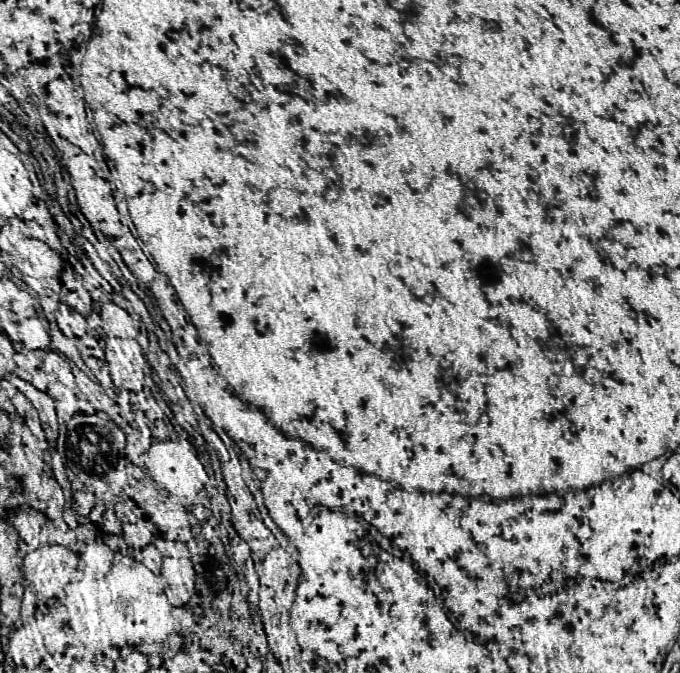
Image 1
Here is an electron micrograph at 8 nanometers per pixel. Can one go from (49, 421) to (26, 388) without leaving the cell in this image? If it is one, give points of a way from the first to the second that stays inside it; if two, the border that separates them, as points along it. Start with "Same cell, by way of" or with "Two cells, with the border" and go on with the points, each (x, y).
Same cell, by way of (43, 401)

